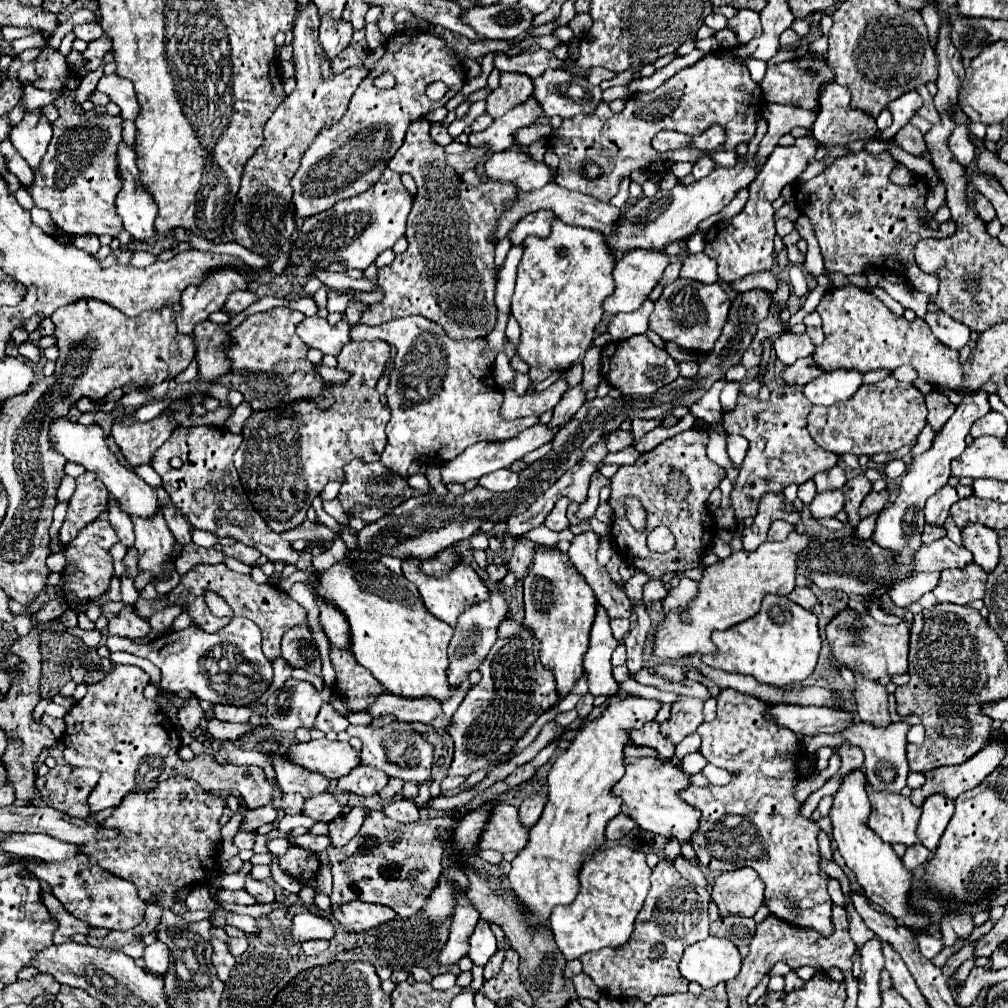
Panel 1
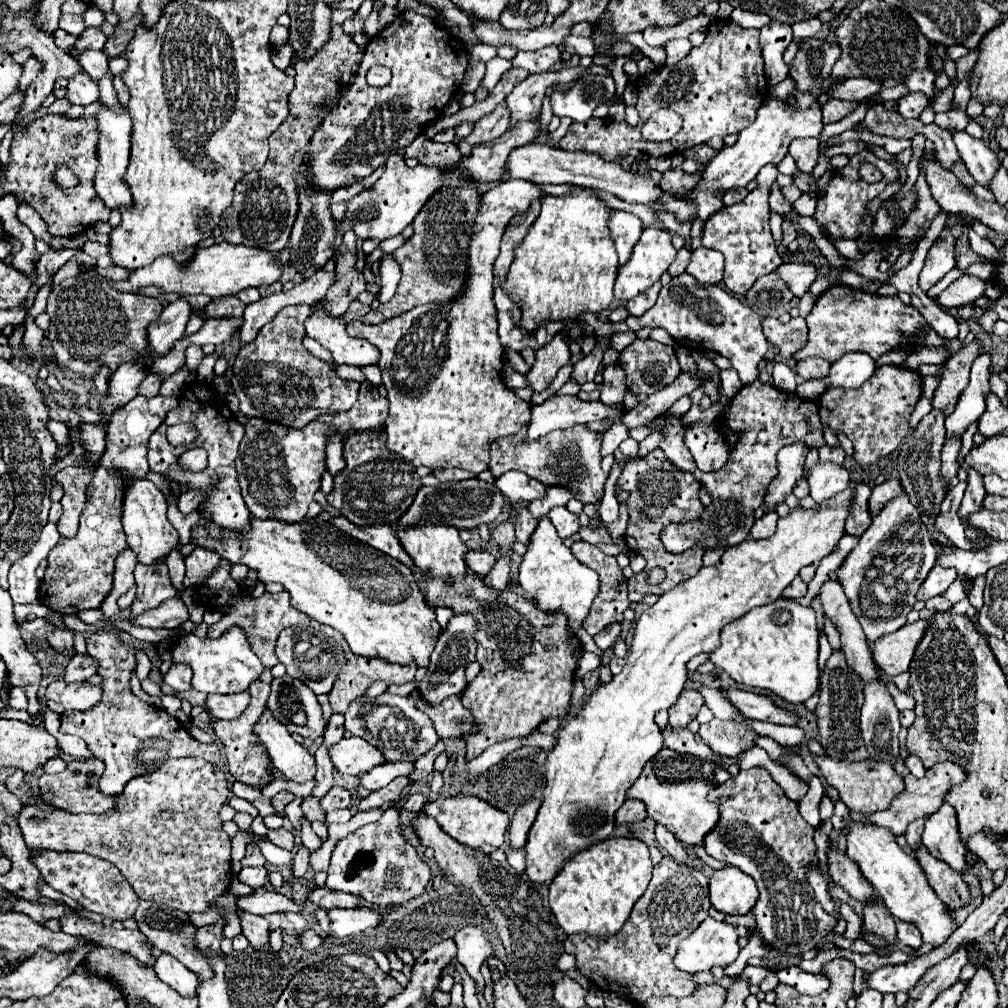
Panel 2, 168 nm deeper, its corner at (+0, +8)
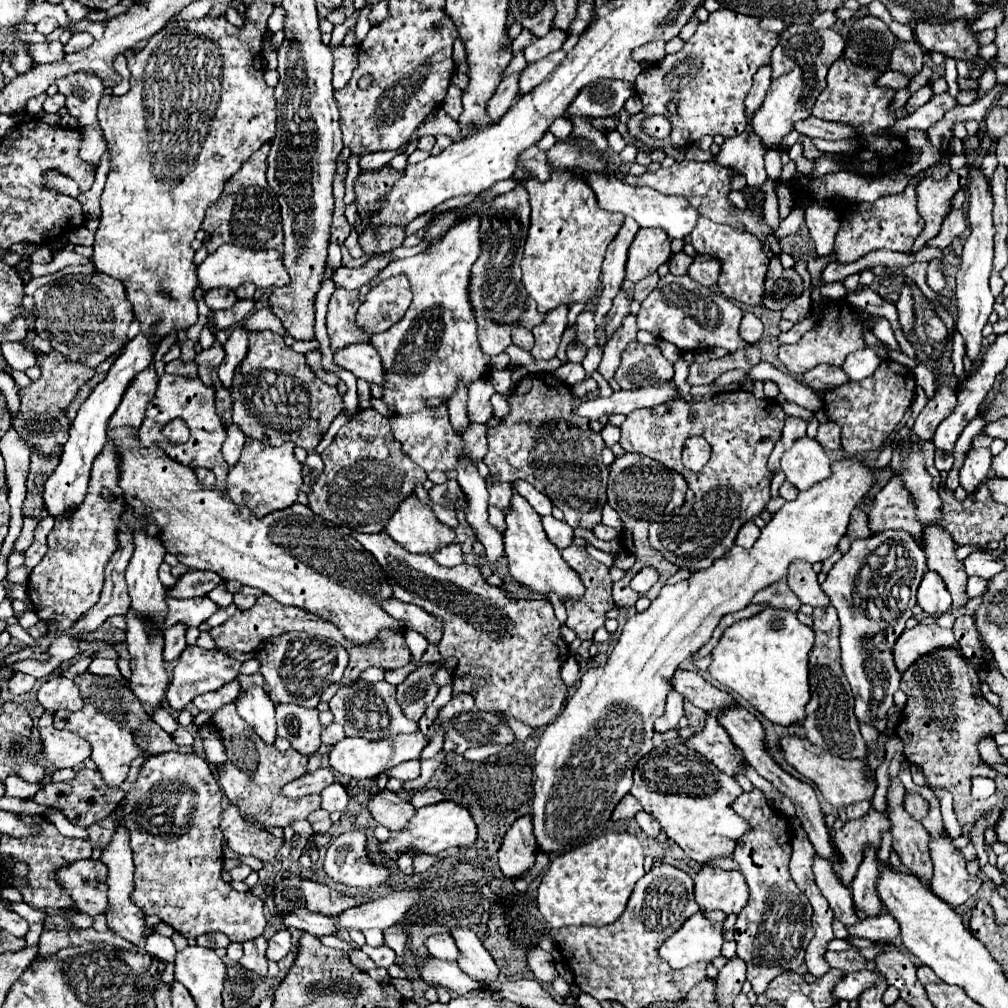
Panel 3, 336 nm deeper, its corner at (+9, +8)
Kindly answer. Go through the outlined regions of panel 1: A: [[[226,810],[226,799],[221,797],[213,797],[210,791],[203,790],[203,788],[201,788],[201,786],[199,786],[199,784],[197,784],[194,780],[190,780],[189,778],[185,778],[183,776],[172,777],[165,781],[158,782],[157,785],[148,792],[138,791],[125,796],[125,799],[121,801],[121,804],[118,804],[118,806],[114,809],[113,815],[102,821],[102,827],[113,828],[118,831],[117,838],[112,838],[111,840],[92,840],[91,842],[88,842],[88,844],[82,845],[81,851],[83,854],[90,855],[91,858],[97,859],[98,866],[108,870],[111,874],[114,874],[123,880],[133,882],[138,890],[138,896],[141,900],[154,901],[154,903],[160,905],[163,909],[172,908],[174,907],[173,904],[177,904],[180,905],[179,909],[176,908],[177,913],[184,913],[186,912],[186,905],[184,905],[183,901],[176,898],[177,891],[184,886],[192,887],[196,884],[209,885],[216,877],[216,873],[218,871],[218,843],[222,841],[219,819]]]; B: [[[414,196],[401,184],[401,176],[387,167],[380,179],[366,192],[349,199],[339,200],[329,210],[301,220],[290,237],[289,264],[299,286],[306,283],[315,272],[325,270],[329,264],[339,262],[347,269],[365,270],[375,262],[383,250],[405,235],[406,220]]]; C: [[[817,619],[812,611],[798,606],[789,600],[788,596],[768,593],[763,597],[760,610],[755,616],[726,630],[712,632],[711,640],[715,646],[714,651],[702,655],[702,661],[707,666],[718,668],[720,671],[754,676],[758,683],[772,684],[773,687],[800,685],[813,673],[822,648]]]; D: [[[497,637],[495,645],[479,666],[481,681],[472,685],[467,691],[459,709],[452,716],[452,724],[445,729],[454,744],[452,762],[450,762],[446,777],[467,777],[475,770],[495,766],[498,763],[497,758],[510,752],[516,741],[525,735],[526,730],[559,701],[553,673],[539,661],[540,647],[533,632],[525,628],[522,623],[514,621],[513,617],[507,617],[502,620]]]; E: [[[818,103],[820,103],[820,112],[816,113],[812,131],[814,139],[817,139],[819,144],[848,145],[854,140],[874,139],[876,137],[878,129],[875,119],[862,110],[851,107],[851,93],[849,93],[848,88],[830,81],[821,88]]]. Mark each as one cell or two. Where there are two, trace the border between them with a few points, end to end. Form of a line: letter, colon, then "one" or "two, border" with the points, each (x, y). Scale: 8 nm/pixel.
A: one
B: one
C: one
D: one
E: one

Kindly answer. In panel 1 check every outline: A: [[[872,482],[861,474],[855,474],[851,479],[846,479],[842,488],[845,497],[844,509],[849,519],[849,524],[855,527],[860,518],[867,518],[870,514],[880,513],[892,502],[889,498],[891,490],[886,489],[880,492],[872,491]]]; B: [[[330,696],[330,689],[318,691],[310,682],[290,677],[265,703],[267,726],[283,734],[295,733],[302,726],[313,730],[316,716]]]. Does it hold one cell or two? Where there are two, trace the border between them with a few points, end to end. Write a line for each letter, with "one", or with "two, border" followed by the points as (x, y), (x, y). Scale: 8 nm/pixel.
A: two, border (871, 490), (860, 501), (857, 510), (860, 517)
B: one

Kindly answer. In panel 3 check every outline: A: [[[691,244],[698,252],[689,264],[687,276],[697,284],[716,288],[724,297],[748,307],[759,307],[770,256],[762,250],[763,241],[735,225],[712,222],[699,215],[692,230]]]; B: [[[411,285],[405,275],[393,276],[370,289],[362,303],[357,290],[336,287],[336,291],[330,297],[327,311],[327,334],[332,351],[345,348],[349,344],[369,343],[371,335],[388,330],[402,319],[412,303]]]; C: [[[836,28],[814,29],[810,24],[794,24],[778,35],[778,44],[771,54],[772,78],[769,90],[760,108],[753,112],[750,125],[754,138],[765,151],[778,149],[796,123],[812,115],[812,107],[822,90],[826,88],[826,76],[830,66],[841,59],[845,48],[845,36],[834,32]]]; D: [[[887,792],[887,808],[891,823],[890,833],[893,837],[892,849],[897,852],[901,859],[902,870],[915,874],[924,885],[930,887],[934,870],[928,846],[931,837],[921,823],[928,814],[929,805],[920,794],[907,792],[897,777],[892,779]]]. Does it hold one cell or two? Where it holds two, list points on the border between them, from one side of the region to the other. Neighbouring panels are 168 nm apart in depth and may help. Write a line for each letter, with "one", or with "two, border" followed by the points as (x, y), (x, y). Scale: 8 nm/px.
A: two, border (698, 253), (708, 253), (719, 261), (720, 268), (716, 277), (716, 287)
B: two, border (361, 303), (357, 308), (354, 320), (359, 327), (370, 335)
C: one
D: two, border (906, 791), (902, 805), (915, 819), (920, 821)

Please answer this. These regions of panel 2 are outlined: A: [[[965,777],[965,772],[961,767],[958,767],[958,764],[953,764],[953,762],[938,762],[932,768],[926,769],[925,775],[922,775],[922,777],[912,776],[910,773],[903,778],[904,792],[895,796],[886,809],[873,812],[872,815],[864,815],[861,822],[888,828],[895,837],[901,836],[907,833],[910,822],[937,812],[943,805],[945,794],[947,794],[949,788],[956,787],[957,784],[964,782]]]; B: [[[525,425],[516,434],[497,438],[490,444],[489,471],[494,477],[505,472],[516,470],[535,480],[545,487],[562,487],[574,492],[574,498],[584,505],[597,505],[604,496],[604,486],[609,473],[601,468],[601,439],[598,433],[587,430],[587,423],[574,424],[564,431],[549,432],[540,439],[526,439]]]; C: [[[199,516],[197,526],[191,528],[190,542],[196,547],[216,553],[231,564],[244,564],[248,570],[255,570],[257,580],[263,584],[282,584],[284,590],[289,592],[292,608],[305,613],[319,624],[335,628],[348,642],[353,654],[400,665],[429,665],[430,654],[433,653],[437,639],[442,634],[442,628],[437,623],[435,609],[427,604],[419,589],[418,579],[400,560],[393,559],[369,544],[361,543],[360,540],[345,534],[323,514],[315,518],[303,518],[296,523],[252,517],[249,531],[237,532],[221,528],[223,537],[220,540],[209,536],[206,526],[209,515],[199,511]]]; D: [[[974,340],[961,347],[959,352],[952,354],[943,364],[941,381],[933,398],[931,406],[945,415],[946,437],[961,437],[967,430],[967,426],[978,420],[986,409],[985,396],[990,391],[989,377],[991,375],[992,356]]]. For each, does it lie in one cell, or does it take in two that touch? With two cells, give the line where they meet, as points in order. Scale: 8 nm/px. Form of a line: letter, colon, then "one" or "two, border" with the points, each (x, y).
A: one
B: one
C: one
D: two, border (984, 351), (971, 363), (967, 379), (968, 383), (960, 393), (952, 412), (945, 417)

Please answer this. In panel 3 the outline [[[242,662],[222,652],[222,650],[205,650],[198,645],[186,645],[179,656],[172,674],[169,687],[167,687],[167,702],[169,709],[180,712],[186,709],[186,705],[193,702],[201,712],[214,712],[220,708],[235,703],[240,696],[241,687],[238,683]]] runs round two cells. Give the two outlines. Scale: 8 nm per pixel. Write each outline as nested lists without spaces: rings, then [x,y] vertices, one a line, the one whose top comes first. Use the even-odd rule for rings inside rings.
[[[186,645],[176,662],[174,674],[167,687],[166,696],[168,705],[170,705],[169,709],[174,713],[183,711],[186,709],[186,705],[194,700],[194,697],[214,692],[226,684],[232,683],[240,676],[241,666],[240,660],[222,650],[205,650],[198,645]]]
[[[236,679],[219,690],[194,697],[192,702],[201,712],[214,712],[226,705],[235,703],[241,692],[240,684]]]

